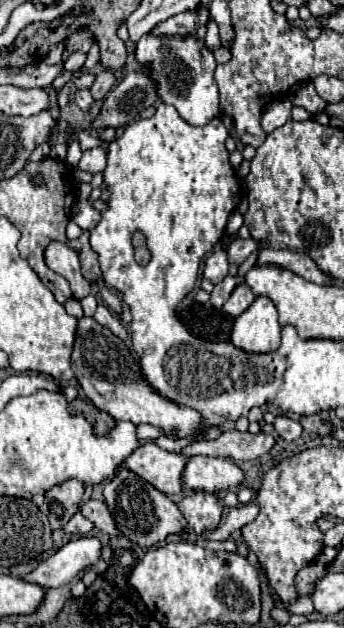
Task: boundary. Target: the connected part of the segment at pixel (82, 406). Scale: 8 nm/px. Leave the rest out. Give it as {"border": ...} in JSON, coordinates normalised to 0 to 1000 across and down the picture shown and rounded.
{"border":[[[221,634],[221,637],[203,640],[203,650],[209,650],[221,659],[238,659],[238,662],[267,675],[279,694],[302,694],[302,691],[314,691],[314,688],[337,678],[337,669],[331,669],[320,659],[285,653],[262,637]]]}

